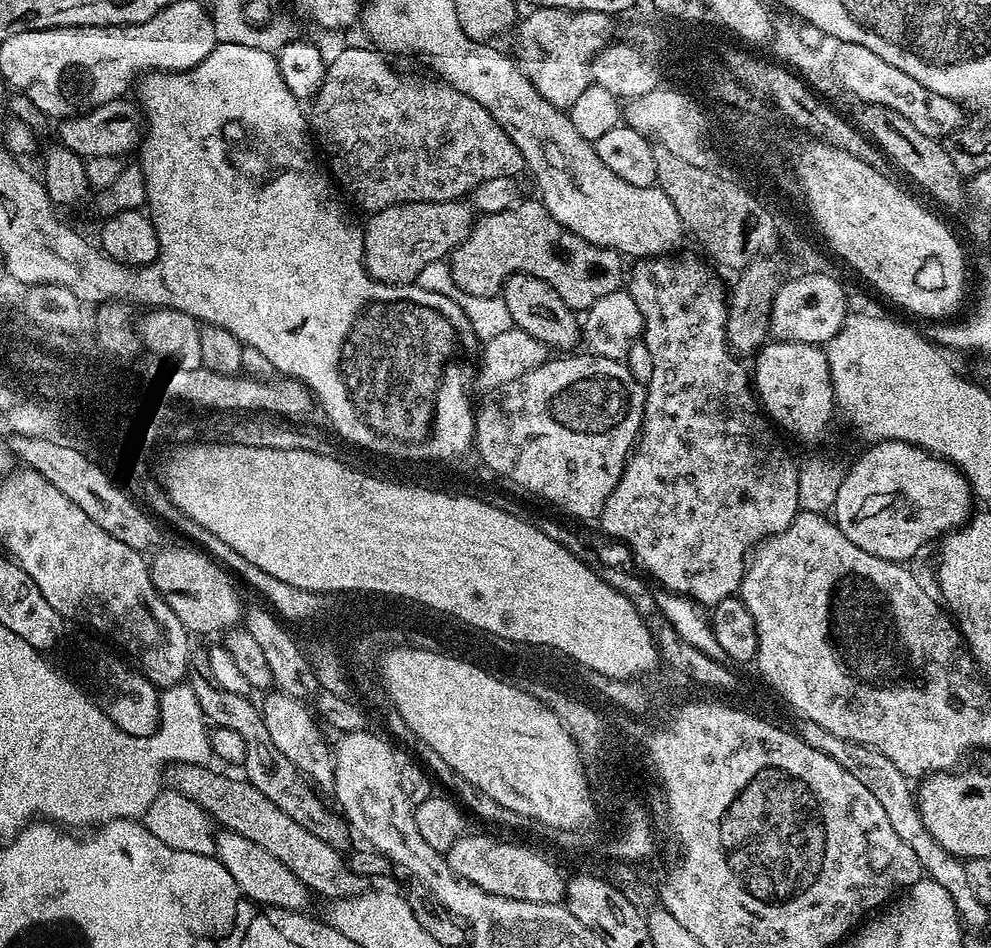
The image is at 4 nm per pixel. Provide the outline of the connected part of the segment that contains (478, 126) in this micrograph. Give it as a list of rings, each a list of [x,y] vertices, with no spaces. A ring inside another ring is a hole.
[[[346,46],[342,50],[342,54],[338,54],[338,58],[327,61],[322,86],[310,100],[310,105],[312,104],[312,112],[310,108],[310,132],[322,156],[322,151],[324,151],[325,157],[323,156],[323,159],[326,161],[327,171],[334,177],[335,183],[339,185],[342,192],[342,187],[344,187],[345,193],[343,192],[343,195],[345,197],[348,195],[358,207],[365,208],[365,213],[380,212],[384,208],[409,204],[410,202],[458,200],[467,197],[479,184],[490,178],[506,178],[507,176],[516,178],[519,177],[519,172],[525,171],[522,150],[518,150],[518,146],[514,146],[510,134],[506,134],[506,130],[502,130],[502,126],[498,126],[498,122],[494,122],[494,114],[490,114],[490,110],[486,110],[486,106],[474,102],[474,98],[466,98],[466,94],[454,90],[449,84],[443,82],[419,84],[418,81],[411,80],[408,76],[399,76],[394,69],[384,62],[385,57],[379,51],[373,50],[371,47],[368,48]]]

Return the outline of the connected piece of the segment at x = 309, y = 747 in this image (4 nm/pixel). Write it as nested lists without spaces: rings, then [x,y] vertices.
[[[279,690],[267,693],[264,702],[260,704],[266,730],[270,740],[286,758],[294,762],[295,766],[313,785],[324,794],[333,793],[334,786],[334,756],[331,747],[327,746],[320,732],[321,725],[317,722],[311,709],[299,697],[286,695]]]

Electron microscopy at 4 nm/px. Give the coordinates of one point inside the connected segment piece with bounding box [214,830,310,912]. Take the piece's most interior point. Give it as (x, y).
(260, 876)

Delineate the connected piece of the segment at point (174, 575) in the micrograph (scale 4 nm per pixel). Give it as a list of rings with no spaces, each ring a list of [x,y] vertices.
[[[161,547],[155,553],[157,556],[150,560],[152,581],[163,594],[166,606],[178,614],[178,622],[182,622],[189,633],[196,635],[197,632],[200,636],[208,636],[211,632],[223,634],[229,628],[237,627],[242,620],[242,603],[232,585],[233,577],[211,555],[200,550],[195,552],[195,547],[189,547]]]

